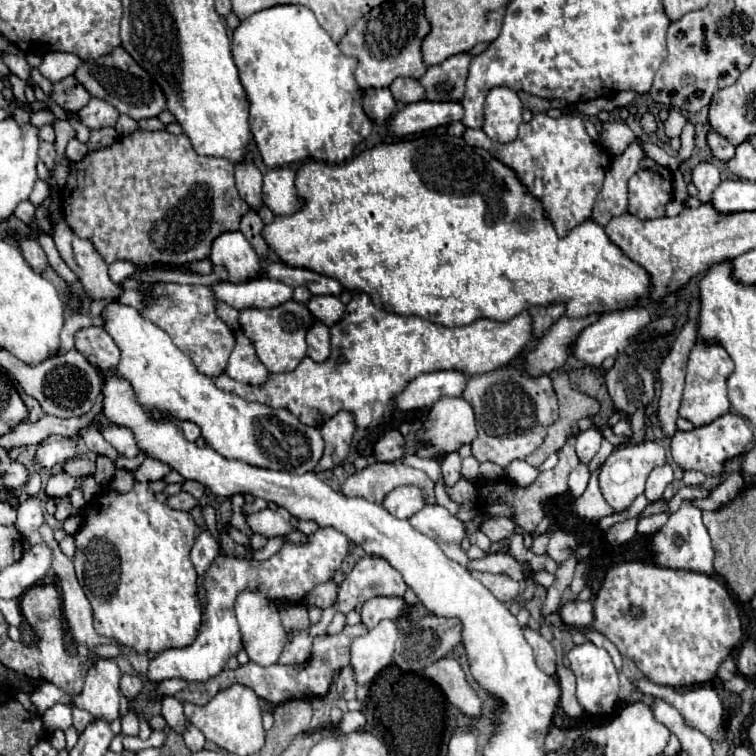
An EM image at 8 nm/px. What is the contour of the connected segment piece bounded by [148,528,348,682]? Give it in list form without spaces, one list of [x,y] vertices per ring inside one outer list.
[[[320,528],[310,534],[304,544],[286,542],[280,552],[276,552],[268,560],[252,560],[252,558],[236,558],[226,552],[218,554],[214,562],[208,566],[204,574],[204,590],[206,590],[206,618],[198,628],[196,640],[186,648],[170,648],[156,656],[152,656],[148,678],[152,682],[162,682],[166,678],[182,678],[188,682],[208,682],[218,676],[226,662],[242,650],[240,628],[234,614],[234,602],[242,592],[262,592],[264,598],[276,602],[286,600],[290,604],[298,604],[304,596],[316,588],[318,584],[330,582],[334,572],[340,568],[344,556],[348,552],[348,538],[332,528]]]

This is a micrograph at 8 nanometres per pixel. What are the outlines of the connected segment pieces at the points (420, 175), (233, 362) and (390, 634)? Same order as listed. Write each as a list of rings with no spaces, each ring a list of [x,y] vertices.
[[[432,134],[430,136],[418,136],[412,140],[396,142],[396,144],[378,144],[370,150],[364,150],[362,154],[354,156],[346,164],[326,164],[326,162],[304,162],[298,172],[296,172],[296,190],[298,198],[302,200],[300,210],[288,216],[274,216],[270,224],[264,226],[262,236],[268,244],[270,250],[276,252],[276,256],[292,266],[292,268],[306,268],[330,278],[336,278],[344,288],[348,290],[360,290],[366,292],[368,296],[374,298],[376,306],[382,310],[394,312],[394,314],[406,314],[406,316],[420,316],[424,320],[430,320],[434,324],[442,324],[448,328],[454,326],[468,326],[478,318],[490,318],[496,322],[506,322],[520,312],[528,310],[530,306],[546,306],[552,302],[564,302],[566,304],[566,314],[572,318],[582,318],[592,312],[612,312],[620,310],[624,306],[654,306],[652,300],[648,300],[648,290],[650,290],[650,276],[646,274],[644,268],[640,268],[636,262],[632,262],[628,256],[622,254],[618,246],[610,242],[606,236],[604,228],[594,224],[592,220],[576,226],[566,238],[558,238],[554,232],[554,226],[544,218],[540,202],[532,198],[524,186],[520,186],[520,180],[516,178],[514,170],[508,170],[502,162],[492,158],[486,150],[482,148],[472,148],[464,142],[464,138],[456,138],[450,134]]]
[[[240,330],[236,332],[236,348],[230,356],[228,370],[224,374],[252,386],[264,386],[268,382],[268,368],[258,360],[252,342]]]
[[[384,620],[376,628],[372,628],[366,636],[360,636],[352,642],[350,668],[354,672],[354,682],[358,686],[368,684],[384,666],[392,662],[396,638],[398,638],[396,622]]]

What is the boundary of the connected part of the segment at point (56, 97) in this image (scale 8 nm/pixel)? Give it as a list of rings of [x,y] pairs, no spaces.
[[[68,76],[68,78],[54,84],[54,92],[52,92],[50,98],[60,108],[70,110],[70,112],[78,112],[82,106],[88,104],[90,94],[86,92],[86,88],[74,76]]]

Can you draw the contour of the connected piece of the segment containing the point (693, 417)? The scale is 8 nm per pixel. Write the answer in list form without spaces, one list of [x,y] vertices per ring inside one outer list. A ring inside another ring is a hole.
[[[696,342],[696,346],[690,352],[688,370],[686,370],[686,384],[682,394],[682,404],[678,414],[686,420],[690,420],[694,426],[704,426],[720,416],[724,416],[730,410],[730,402],[726,398],[726,378],[732,374],[734,362],[720,346],[706,346],[704,342]]]

